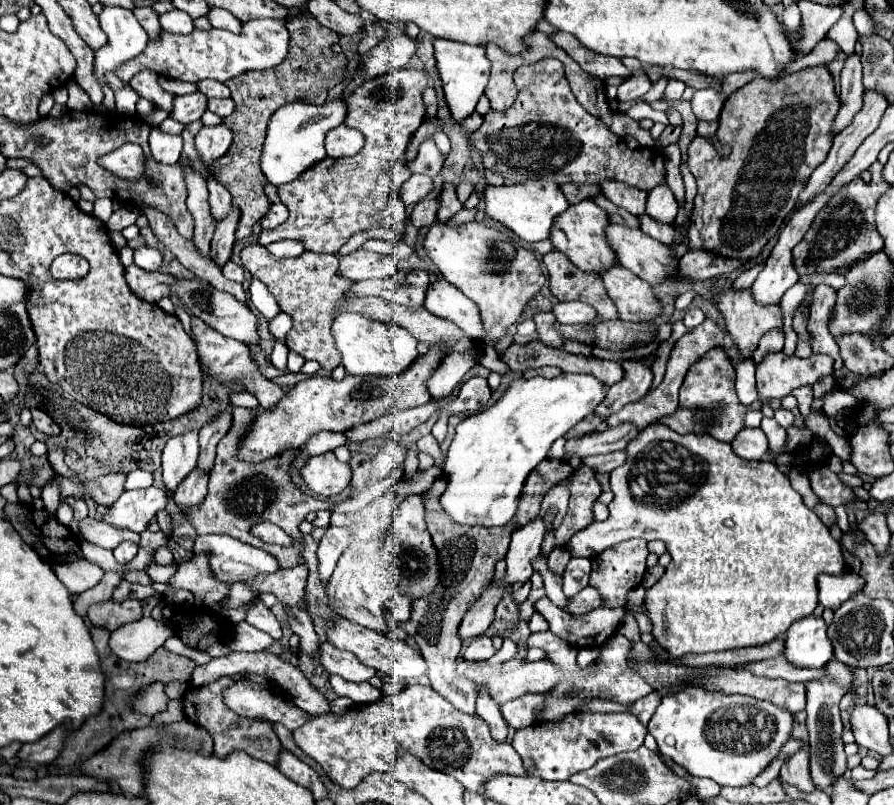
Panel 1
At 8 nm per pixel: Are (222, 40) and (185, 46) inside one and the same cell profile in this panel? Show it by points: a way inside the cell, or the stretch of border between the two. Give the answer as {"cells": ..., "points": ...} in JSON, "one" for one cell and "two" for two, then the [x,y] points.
{"cells":"one","points":[[214,61],[189,57]]}

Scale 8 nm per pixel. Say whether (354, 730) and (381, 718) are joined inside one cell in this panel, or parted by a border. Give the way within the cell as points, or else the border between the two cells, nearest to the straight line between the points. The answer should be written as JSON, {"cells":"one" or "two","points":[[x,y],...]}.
{"cells":"one","points":[[365,716]]}

